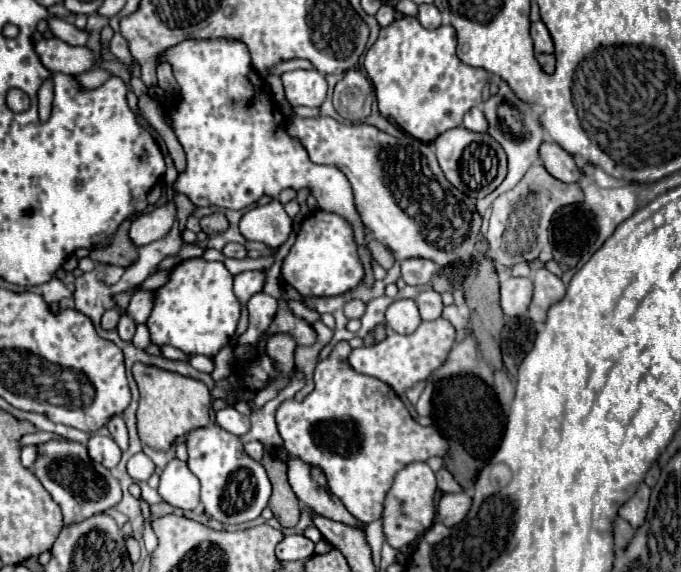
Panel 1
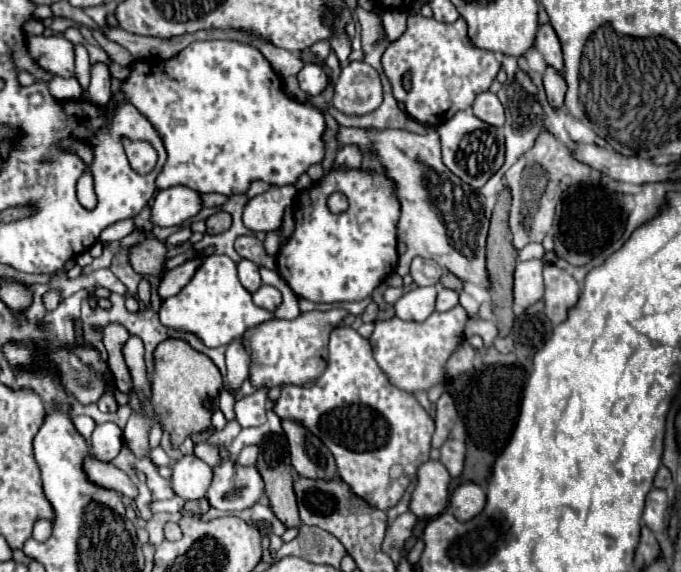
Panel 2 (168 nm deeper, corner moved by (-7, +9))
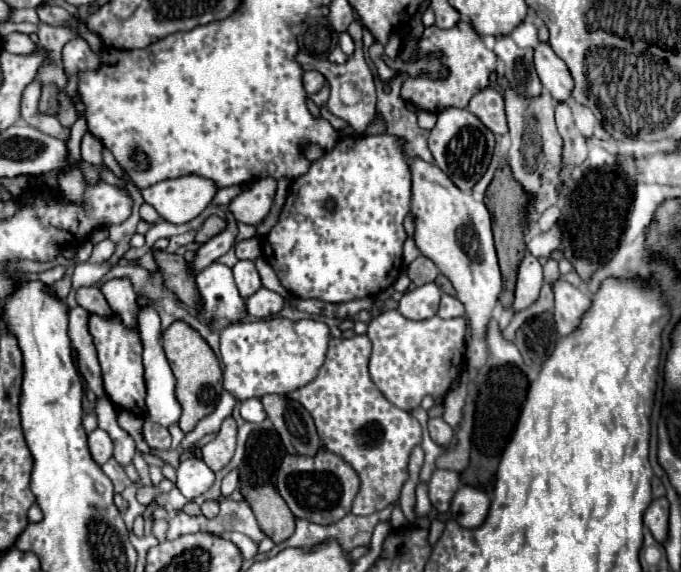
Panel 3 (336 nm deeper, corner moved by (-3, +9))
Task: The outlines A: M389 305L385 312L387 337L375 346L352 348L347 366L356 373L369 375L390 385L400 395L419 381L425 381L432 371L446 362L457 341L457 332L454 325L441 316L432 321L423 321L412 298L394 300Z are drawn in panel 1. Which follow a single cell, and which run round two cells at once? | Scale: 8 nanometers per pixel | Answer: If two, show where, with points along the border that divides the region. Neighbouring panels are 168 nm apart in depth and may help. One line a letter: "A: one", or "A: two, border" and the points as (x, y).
A: two, border (422, 320), (409, 333), (401, 334), (395, 331), (388, 331)

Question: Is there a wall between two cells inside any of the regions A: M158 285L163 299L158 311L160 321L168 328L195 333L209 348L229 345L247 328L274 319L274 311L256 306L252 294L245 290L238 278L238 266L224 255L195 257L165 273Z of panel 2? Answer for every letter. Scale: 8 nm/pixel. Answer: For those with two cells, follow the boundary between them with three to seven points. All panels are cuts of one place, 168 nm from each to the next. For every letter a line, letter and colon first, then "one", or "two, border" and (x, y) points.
A: two, border (204, 257), (186, 284), (174, 295), (163, 299)

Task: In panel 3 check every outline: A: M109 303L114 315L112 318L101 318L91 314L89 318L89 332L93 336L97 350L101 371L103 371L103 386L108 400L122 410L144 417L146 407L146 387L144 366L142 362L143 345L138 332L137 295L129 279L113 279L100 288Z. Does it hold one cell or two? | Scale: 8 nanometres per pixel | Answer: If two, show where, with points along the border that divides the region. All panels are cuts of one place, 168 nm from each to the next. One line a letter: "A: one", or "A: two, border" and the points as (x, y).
A: two, border (114, 315), (126, 327), (137, 329)

